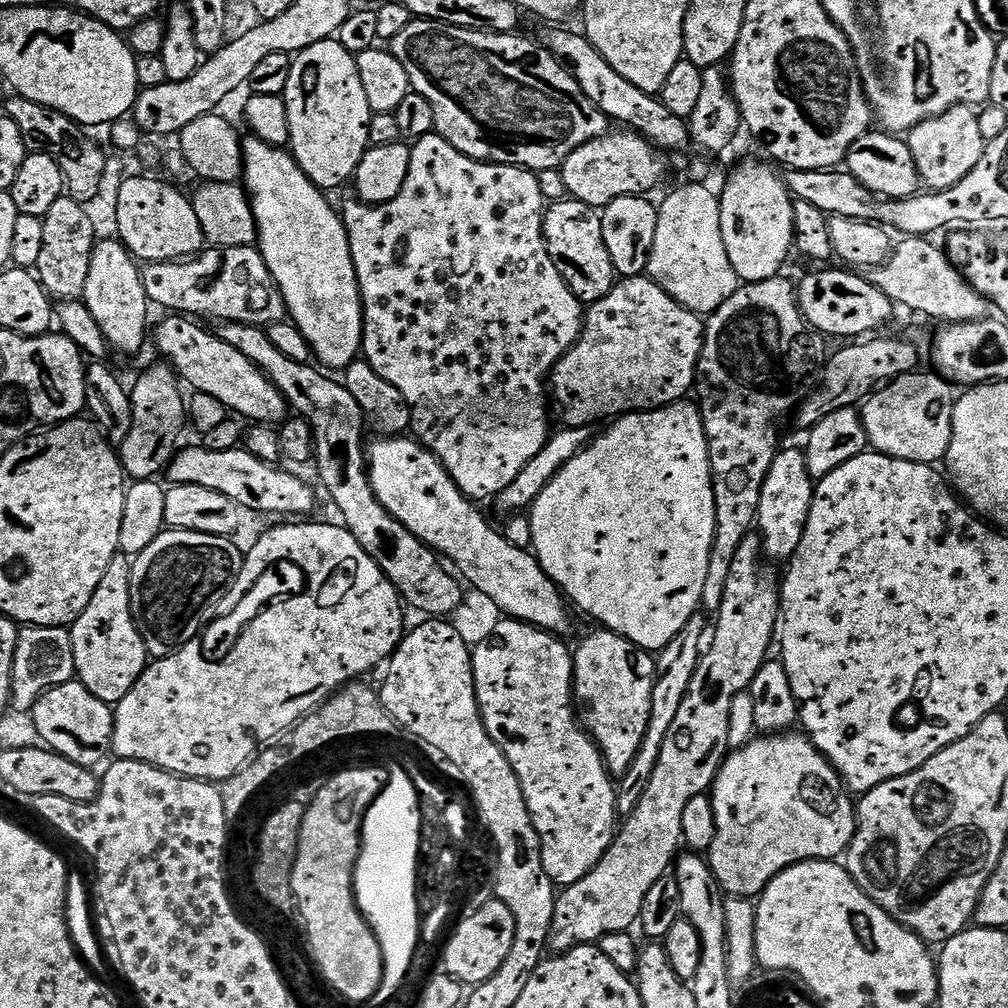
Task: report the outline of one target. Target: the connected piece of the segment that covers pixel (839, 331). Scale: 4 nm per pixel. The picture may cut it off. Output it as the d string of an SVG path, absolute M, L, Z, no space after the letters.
M852 270L844 271L848 272L812 272L798 284L800 313L825 337L864 338L880 330L875 328L882 327L891 318L894 305L863 275Z

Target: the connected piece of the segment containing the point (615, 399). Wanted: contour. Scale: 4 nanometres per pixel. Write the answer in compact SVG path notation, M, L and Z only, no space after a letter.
M647 275L621 279L610 294L587 305L584 326L576 345L552 367L550 392L555 403L557 400L564 407L560 412L563 427L588 428L595 420L607 421L630 412L649 412L652 408L681 403L687 397L684 395L693 391L696 382L704 325L705 321L697 313L683 308Z

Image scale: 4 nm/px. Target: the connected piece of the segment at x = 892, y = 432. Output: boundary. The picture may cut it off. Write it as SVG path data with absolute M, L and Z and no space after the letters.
M917 370L876 389L862 405L869 445L884 456L906 462L939 465L948 455L952 437L953 385L935 371Z

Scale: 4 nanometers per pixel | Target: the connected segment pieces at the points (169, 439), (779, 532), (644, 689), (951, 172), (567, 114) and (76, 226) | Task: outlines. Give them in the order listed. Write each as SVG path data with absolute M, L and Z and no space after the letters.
M159 362L153 368L148 368L136 380L136 385L131 385L130 395L132 398L132 424L123 433L124 441L118 444L120 467L123 468L125 477L137 480L151 480L159 477L165 471L169 460L174 455L172 443L180 432L180 427L186 424L186 400L180 397L181 381L175 371L167 363Z
M799 447L788 448L785 452L784 449L777 451L766 474L766 482L762 482L762 498L758 502L755 523L763 555L769 561L787 562L792 559L794 550L798 550L798 542L802 542L802 534L806 530L813 491L814 481L806 466L803 451Z
M595 630L588 632L580 640L580 645L575 645L574 655L572 657L572 695L575 703L578 705L578 719L585 732L592 737L592 741L600 748L600 753L604 755L604 765L612 773L613 777L619 778L625 776L628 772L630 762L634 762L634 754L642 746L642 738L646 738L646 726L650 722L650 694L656 685L656 656L646 651L645 648L639 648L634 642L622 638L618 634L607 630Z
M959 104L918 124L906 133L906 143L916 163L921 185L933 192L950 190L978 166L986 141L978 130L978 112L975 107Z
M414 18L410 26L406 26L402 34L398 34L398 38L390 41L390 51L394 54L394 58L398 58L398 62L402 62L411 91L422 94L422 98L430 102L430 107L434 112L435 135L446 138L446 142L450 142L454 150L475 160L485 160L487 164L513 164L539 174L542 170L560 168L565 158L574 154L574 150L578 150L578 146L582 146L587 140L597 140L600 136L608 135L610 121L606 114L602 114L602 110L598 110L598 106L594 106L594 102L590 102L590 98L586 98L586 94L582 94L582 86L574 82L572 75L546 51L543 44L535 39L527 40L526 37L520 35L507 32L475 32L458 26Z
M65 194L58 198L58 202L54 202L54 206L50 206L50 210L42 218L42 255L38 258L34 272L49 297L60 302L84 295L90 258L98 243L96 228L92 225L92 216L88 211L85 205Z

